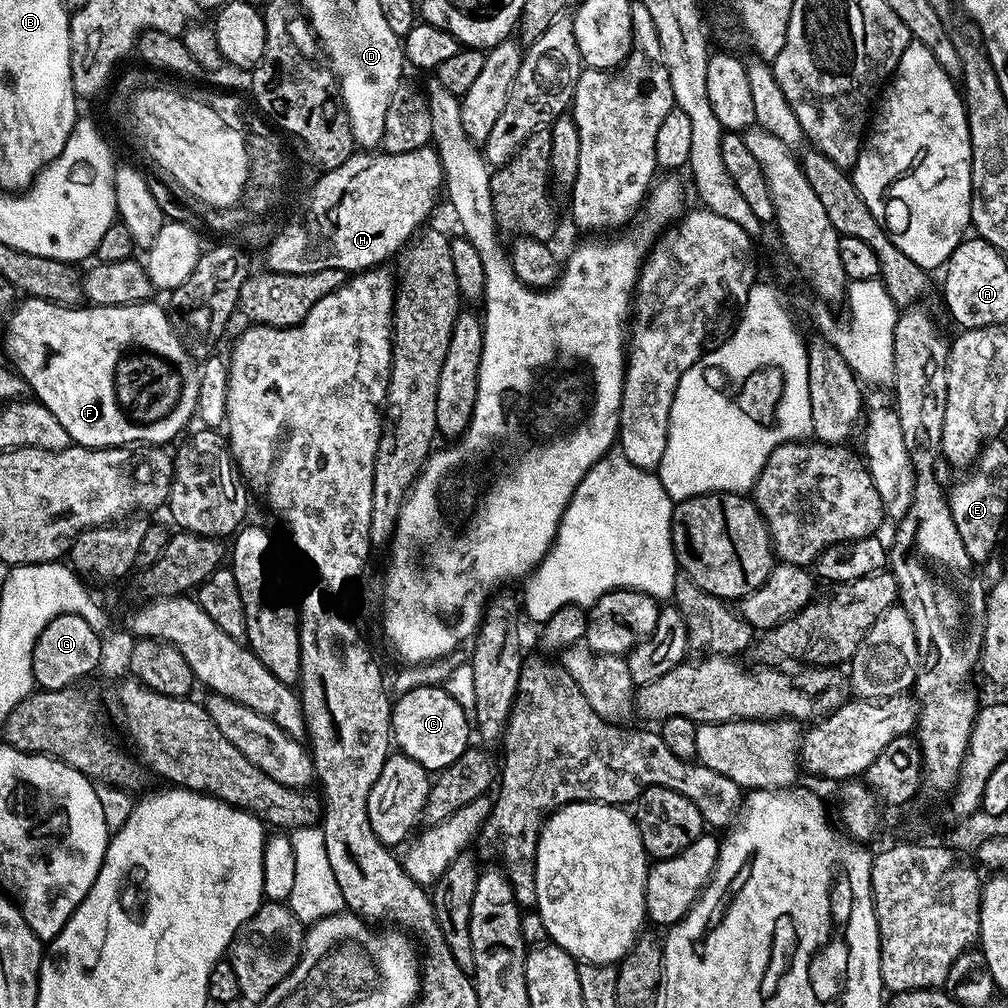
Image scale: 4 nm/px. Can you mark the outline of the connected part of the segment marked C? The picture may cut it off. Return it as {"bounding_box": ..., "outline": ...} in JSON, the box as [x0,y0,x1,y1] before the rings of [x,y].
{"bounding_box":[392,684,470,774],"outline":[[[424,684],[421,688],[412,688],[399,697],[395,697],[392,706],[392,740],[403,755],[414,758],[429,773],[439,774],[458,762],[468,747],[468,728],[470,732],[470,716],[447,693],[443,686],[431,688]]]}

